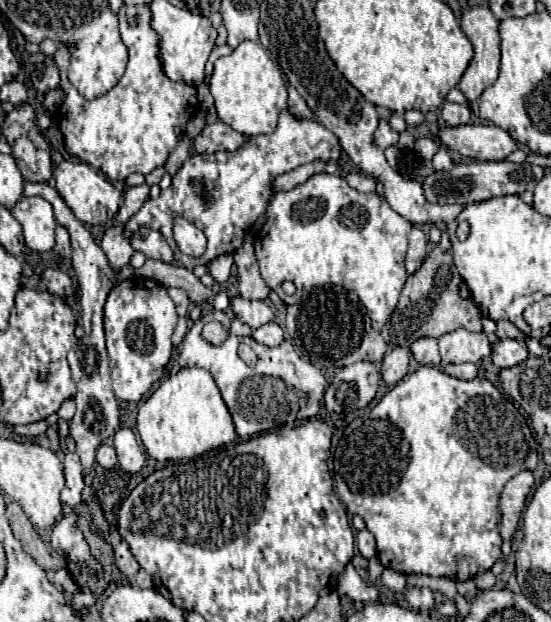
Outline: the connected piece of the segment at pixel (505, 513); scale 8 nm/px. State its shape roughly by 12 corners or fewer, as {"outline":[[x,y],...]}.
{"outline":[[531,471],[517,473],[499,501],[499,533],[509,541],[533,487]]}

